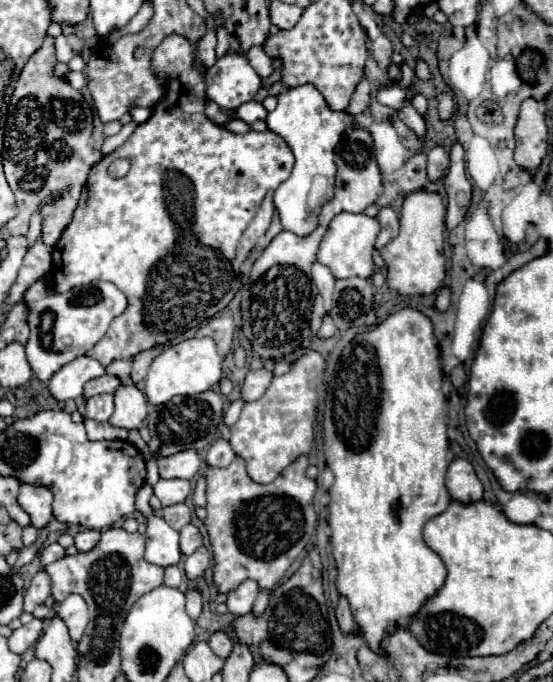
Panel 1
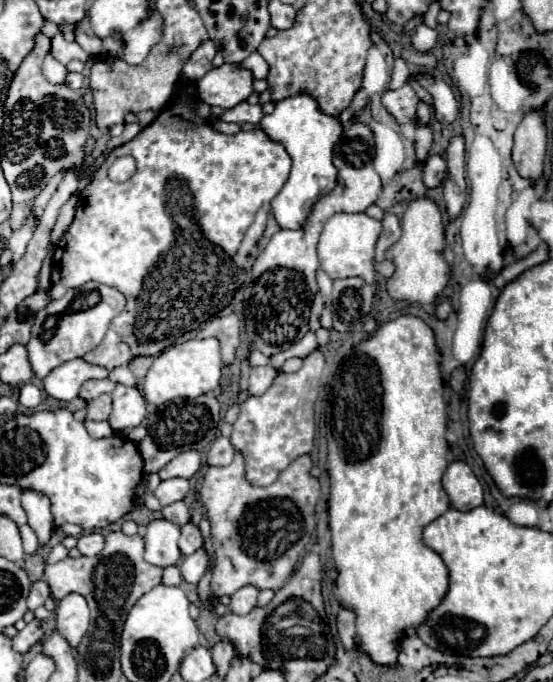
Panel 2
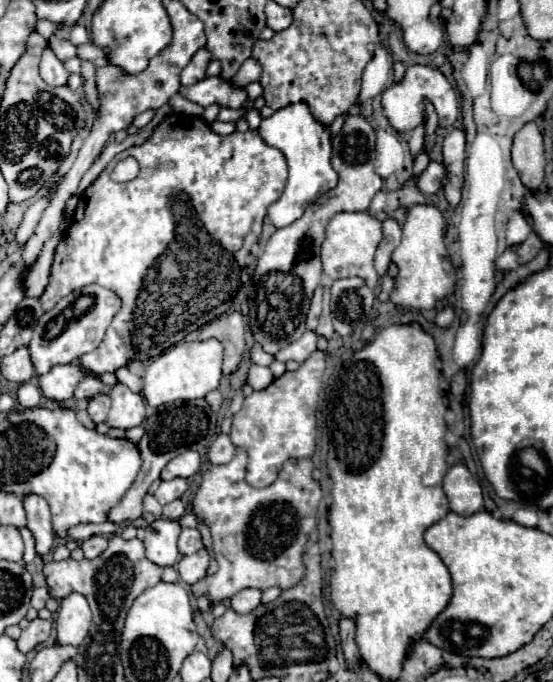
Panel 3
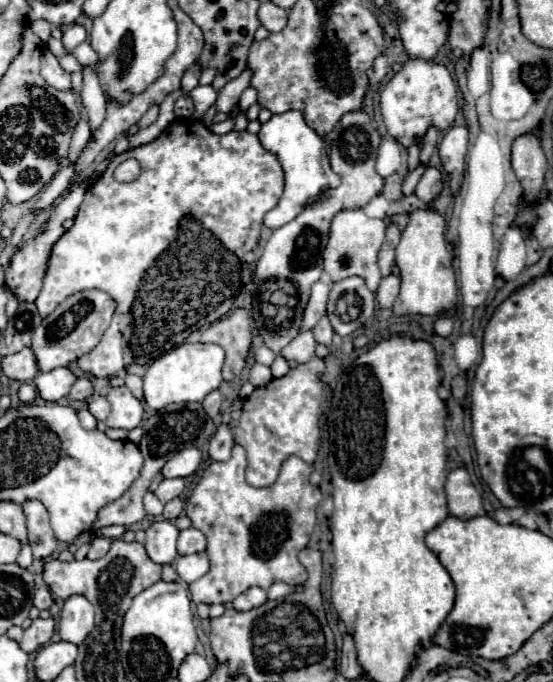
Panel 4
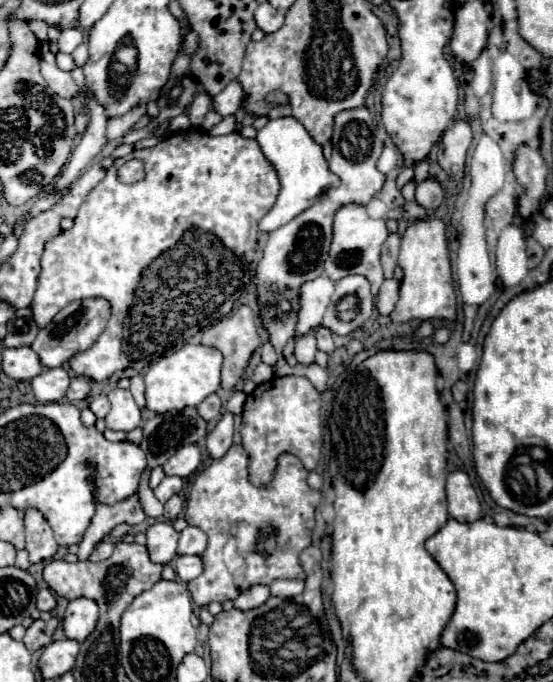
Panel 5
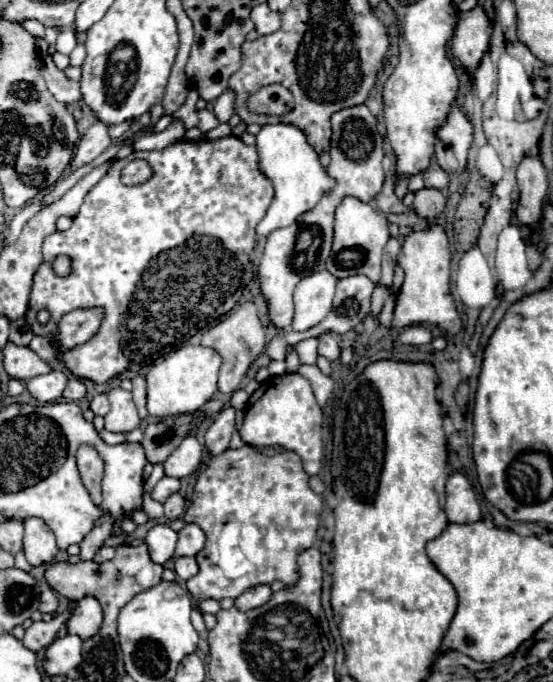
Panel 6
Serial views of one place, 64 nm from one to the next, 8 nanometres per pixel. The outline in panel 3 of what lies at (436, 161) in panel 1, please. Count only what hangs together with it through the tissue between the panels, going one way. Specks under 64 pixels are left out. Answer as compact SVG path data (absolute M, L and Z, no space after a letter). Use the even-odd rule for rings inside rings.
M430 162L428 168L418 178L418 188L424 194L434 194L434 192L438 192L442 188L444 176L446 176L446 168L440 162Z

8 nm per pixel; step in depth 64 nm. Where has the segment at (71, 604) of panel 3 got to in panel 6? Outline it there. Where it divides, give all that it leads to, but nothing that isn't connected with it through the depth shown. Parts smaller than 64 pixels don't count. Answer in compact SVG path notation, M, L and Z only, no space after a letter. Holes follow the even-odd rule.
M82 598L76 602L76 608L72 610L66 628L68 634L76 634L82 640L94 636L102 624L102 608L96 598Z

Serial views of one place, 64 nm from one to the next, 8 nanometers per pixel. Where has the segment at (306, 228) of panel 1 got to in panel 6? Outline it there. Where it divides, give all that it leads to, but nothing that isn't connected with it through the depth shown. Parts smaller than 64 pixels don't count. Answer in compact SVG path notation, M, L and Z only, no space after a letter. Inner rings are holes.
M266 124L256 134L256 150L260 156L260 170L274 182L274 200L258 224L256 232L268 236L272 230L292 224L300 214L316 206L316 202L336 186L320 162L318 152L308 144L304 132L294 124Z

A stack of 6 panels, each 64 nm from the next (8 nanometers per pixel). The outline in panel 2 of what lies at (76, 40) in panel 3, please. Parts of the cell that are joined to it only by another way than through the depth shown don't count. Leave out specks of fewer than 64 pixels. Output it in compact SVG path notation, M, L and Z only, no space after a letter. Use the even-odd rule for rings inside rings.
M76 32L76 42L84 48L86 54L96 56L102 52L102 40L98 36L86 36L84 32Z

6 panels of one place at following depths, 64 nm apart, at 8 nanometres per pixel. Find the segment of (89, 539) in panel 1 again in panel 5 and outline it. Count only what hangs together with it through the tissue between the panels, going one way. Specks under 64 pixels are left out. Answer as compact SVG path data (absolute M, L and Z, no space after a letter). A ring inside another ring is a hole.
M102 540L100 546L96 546L96 550L90 554L90 560L92 560L92 562L98 562L98 560L108 558L108 556L112 554L112 548L114 548L114 544L112 544L110 540Z

